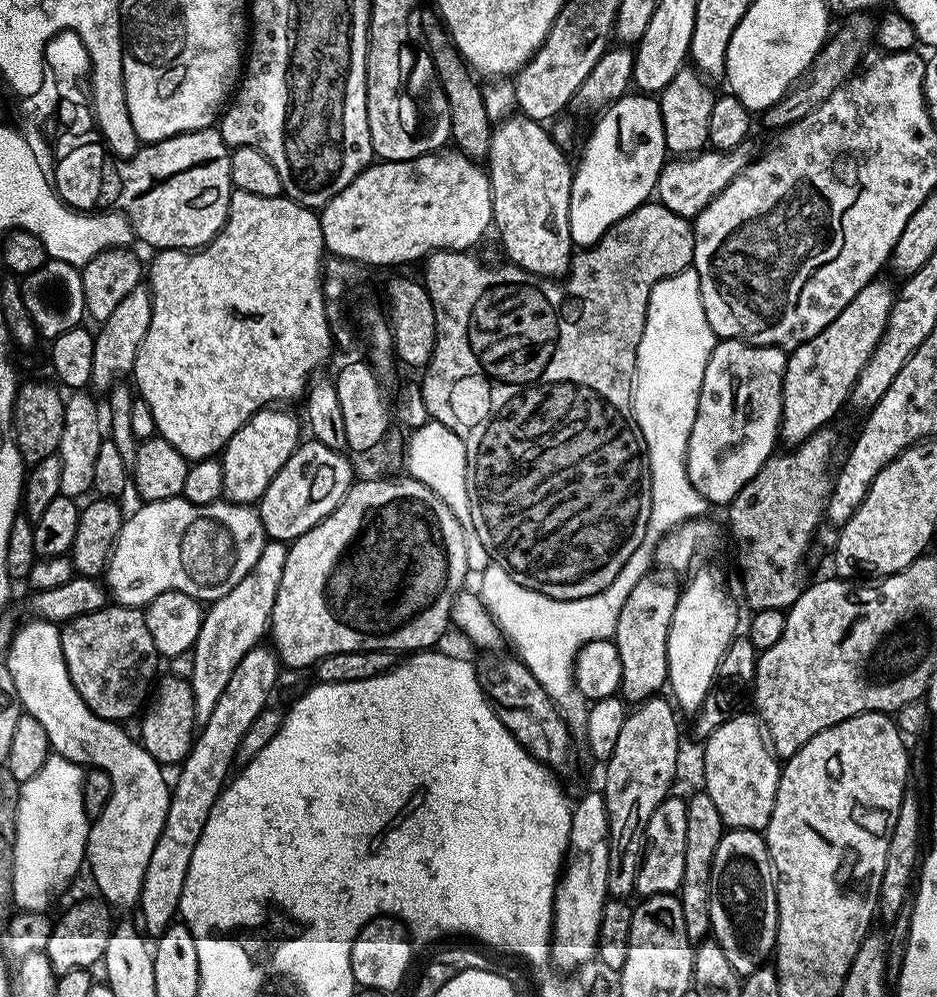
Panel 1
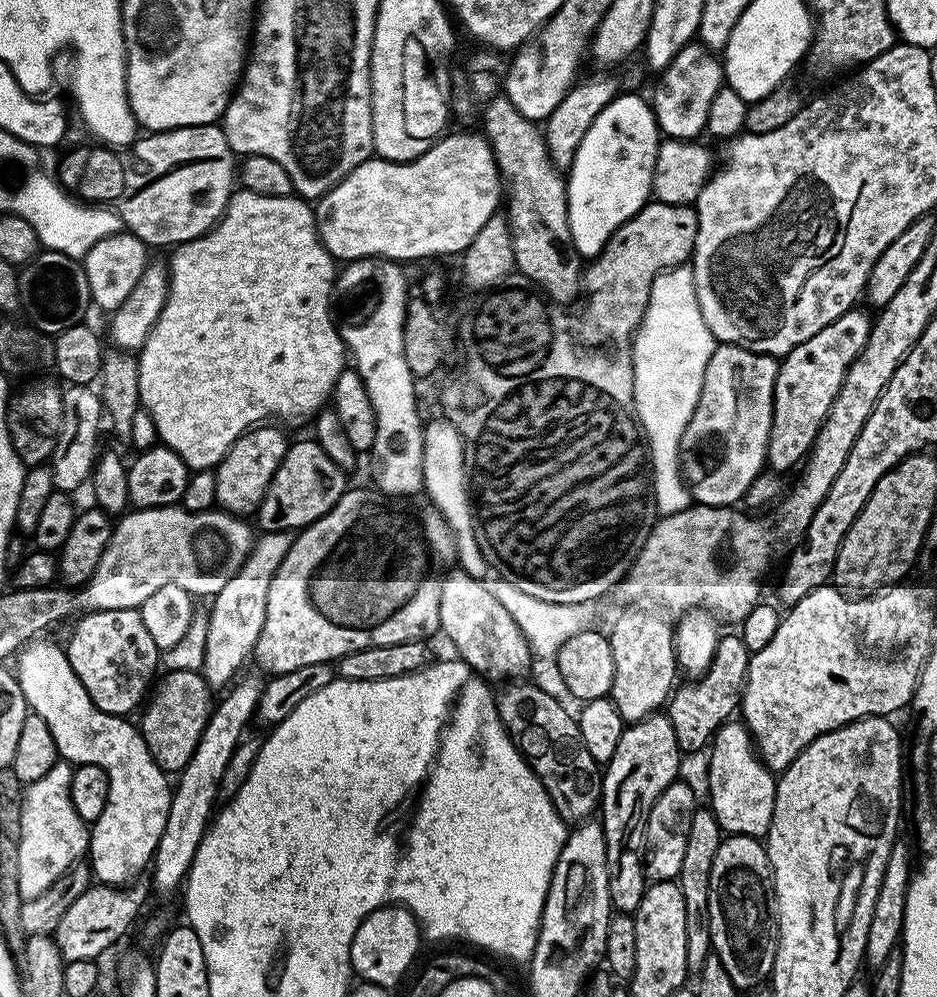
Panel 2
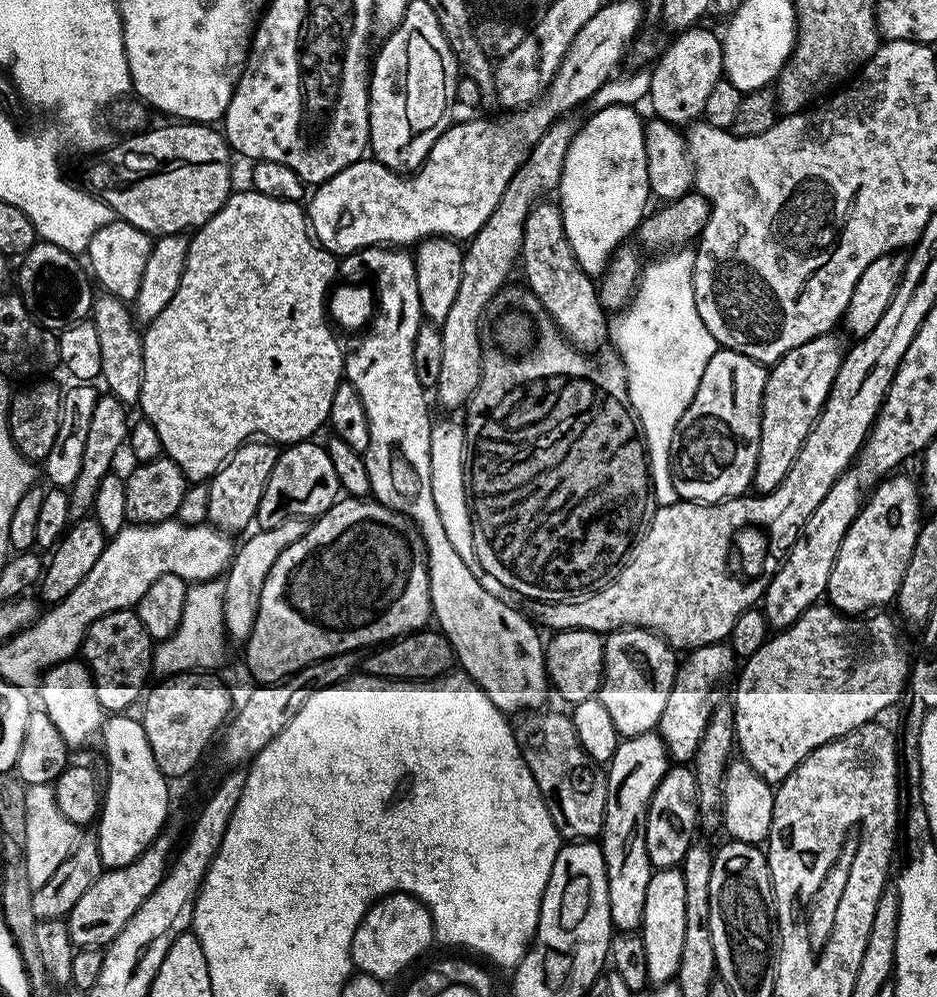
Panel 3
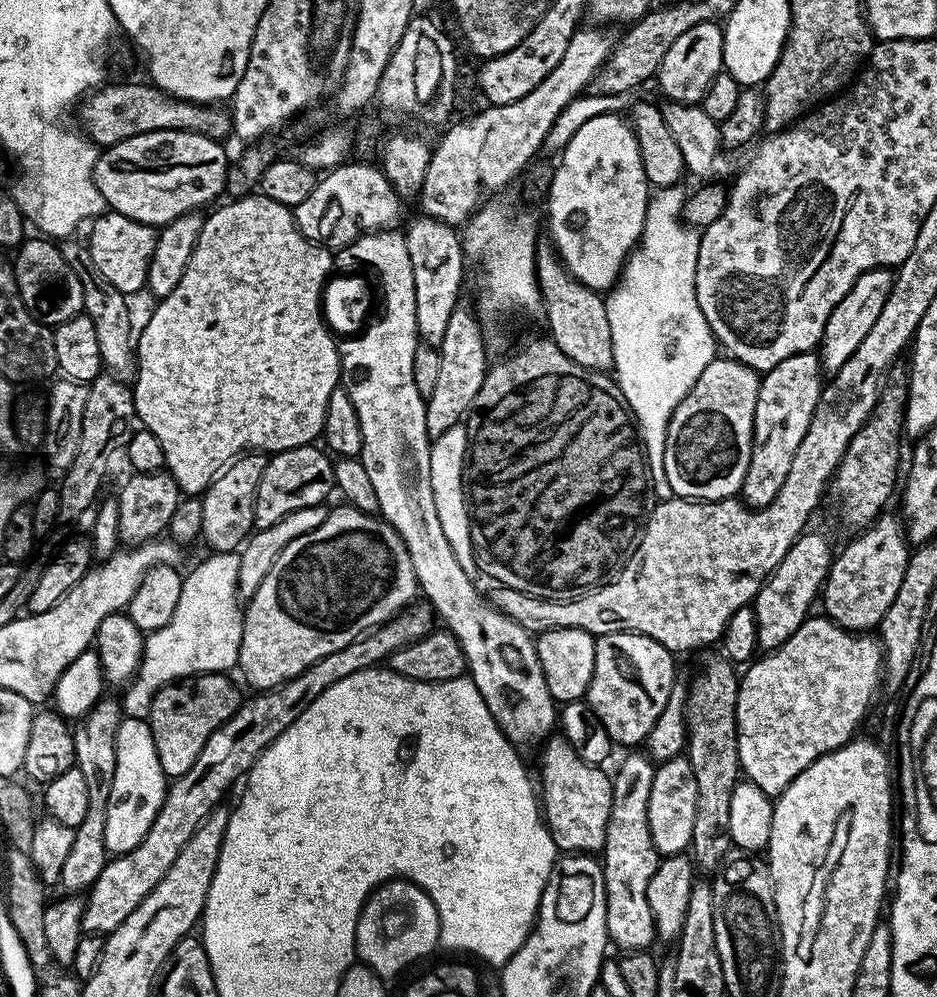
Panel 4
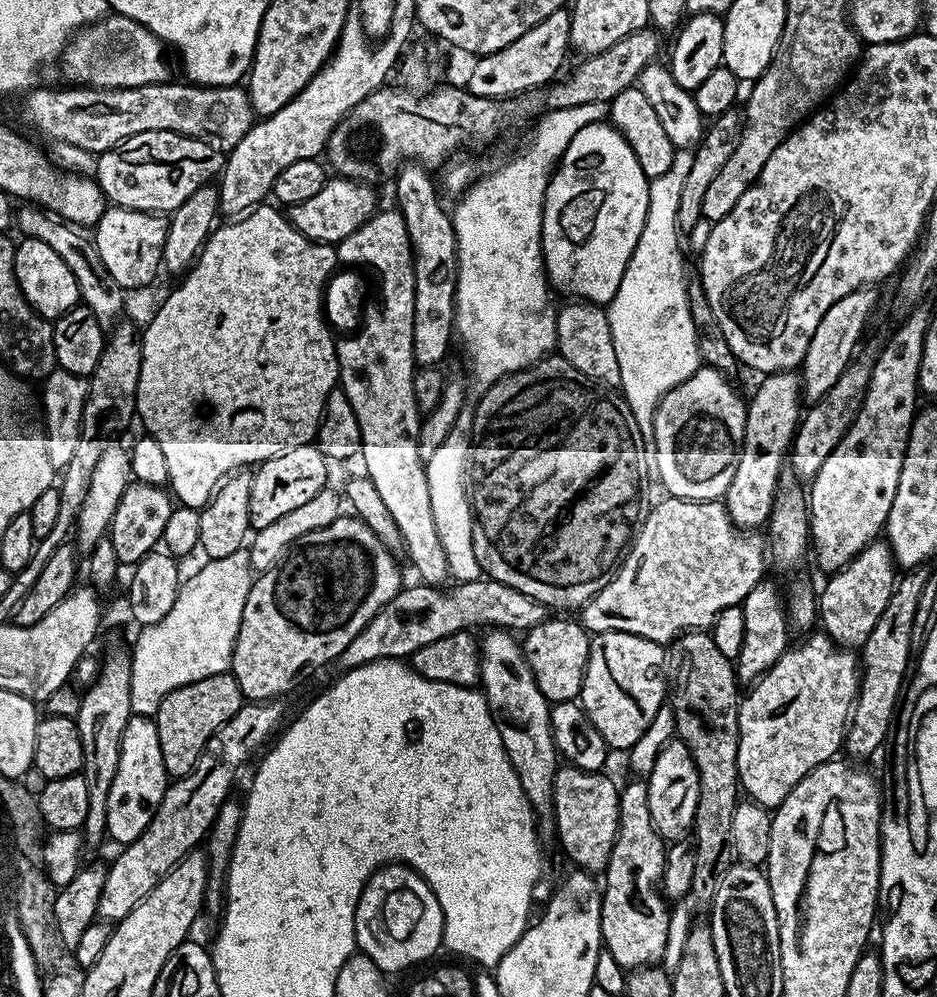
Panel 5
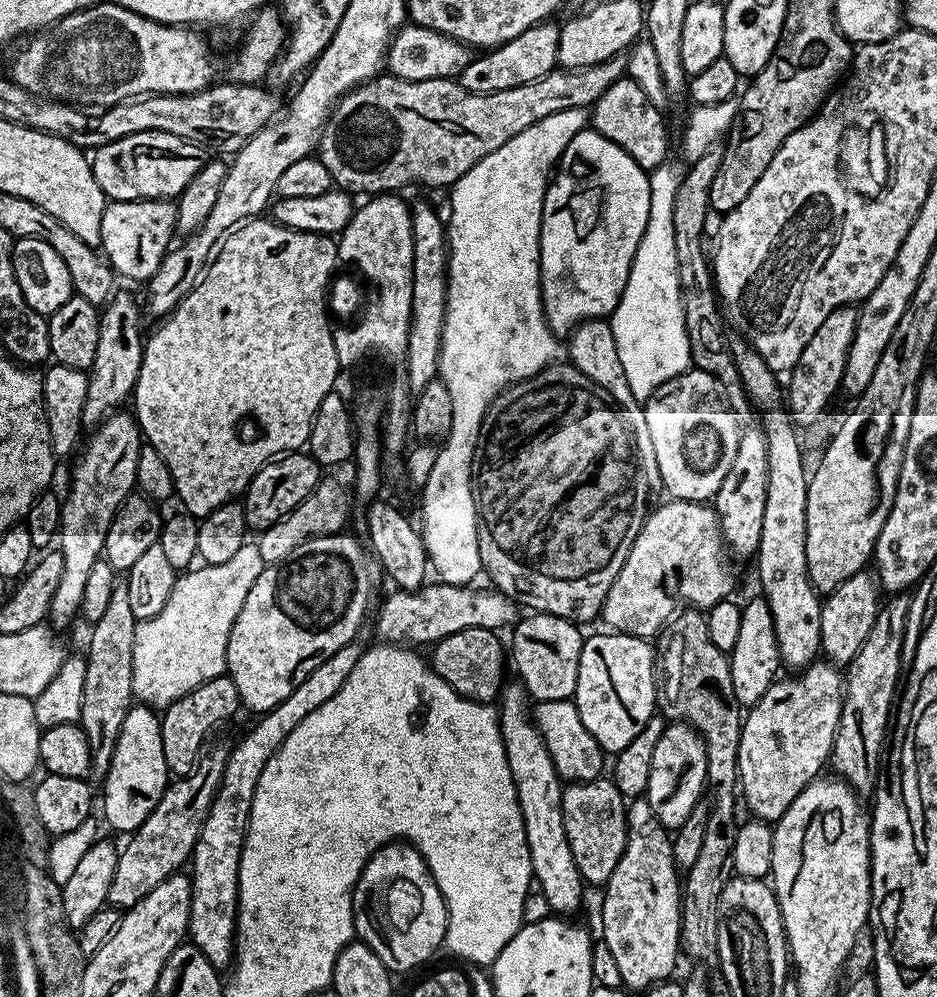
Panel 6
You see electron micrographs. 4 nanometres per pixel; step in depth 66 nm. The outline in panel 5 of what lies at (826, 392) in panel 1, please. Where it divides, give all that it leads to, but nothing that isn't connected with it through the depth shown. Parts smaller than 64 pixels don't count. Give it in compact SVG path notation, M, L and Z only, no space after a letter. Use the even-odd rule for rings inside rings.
M795 371L770 372L756 388L752 400L747 401L746 430L742 442L742 454L738 458L738 470L722 498L730 518L741 530L760 530L768 523L774 506L776 487L780 473L785 471L790 456L792 438L800 426L802 415L802 389Z

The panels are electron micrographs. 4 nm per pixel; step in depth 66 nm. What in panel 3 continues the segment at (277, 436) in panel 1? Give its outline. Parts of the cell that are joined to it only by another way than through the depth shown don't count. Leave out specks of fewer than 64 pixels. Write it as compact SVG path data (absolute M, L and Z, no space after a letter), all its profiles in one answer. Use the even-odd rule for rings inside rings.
M260 438L241 444L212 475L211 480L207 481L210 490L207 523L229 534L237 534L243 528L251 529L258 514L258 502L262 502L266 482L270 482L270 474L276 465L277 455L277 445Z

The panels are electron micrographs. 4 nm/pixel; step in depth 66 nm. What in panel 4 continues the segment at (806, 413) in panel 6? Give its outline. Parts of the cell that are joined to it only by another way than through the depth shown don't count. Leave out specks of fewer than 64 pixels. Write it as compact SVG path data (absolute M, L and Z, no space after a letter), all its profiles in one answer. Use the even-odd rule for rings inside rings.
M871 268L866 270L846 290L846 298L830 310L830 318L826 318L826 326L822 330L822 338L818 345L818 355L820 358L821 369L825 373L831 374L842 370L842 362L858 350L858 345L862 343L862 338L870 334L870 326L878 322L878 314L882 314L882 306L886 306L886 298L890 298L892 293L892 281L894 272L892 268Z

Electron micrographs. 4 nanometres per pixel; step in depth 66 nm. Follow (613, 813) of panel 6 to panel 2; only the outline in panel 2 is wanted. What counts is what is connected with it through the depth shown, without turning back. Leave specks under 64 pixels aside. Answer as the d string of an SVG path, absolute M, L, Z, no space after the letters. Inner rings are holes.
M521 678L505 683L501 687L504 689L494 696L496 712L504 729L518 742L520 753L542 782L554 810L558 810L565 824L575 826L587 821L597 811L602 768L590 758L590 750L586 750L586 742L582 742L579 719L573 713L571 716L563 702L555 700L546 689L528 682Z

